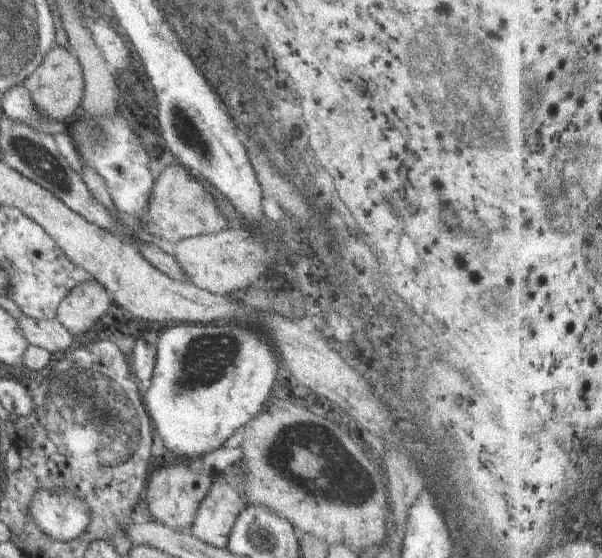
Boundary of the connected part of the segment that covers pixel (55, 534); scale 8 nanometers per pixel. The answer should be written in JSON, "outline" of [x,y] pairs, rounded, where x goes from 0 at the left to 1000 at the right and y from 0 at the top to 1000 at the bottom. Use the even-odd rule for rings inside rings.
{"outline":[[[106,875],[63,878],[51,909],[56,939],[91,971],[116,971],[140,957],[153,925],[146,903]]]}

